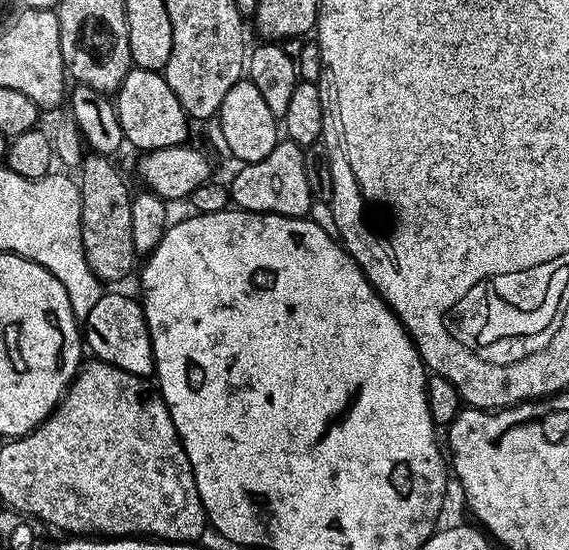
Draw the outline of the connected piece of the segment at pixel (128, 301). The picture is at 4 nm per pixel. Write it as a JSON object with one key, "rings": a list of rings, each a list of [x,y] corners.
{"rings":[[[119,289],[108,290],[93,305],[93,310],[87,319],[82,320],[81,334],[85,340],[85,347],[91,351],[96,360],[108,363],[125,373],[154,376],[155,358],[153,357],[153,345],[149,337],[149,329],[145,321],[143,304],[138,298],[131,295],[122,295]]]}

